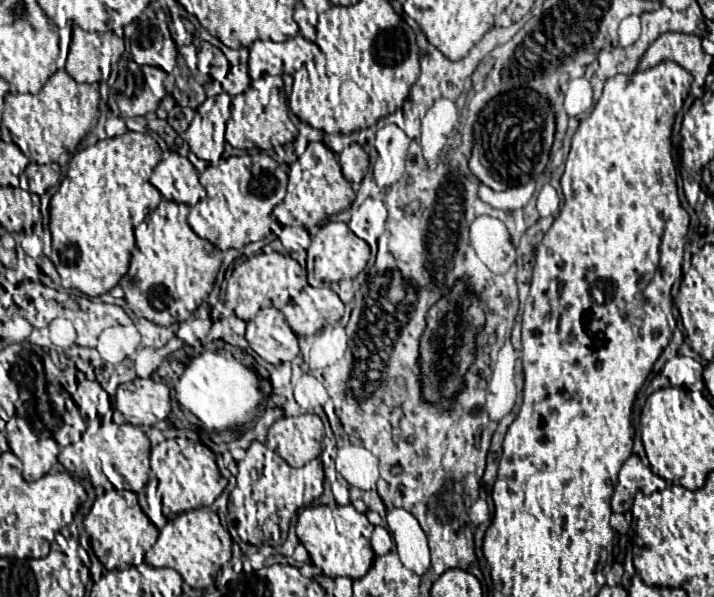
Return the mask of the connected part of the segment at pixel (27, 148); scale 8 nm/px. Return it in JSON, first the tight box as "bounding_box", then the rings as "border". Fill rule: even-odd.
{"bounding_box":[2,71,99,165],"border":[[[57,71],[57,73],[53,73],[53,75],[49,77],[49,81],[47,81],[47,83],[43,85],[43,89],[41,89],[41,91],[39,91],[37,95],[8,93],[7,96],[5,96],[5,109],[2,114],[2,124],[6,126],[7,129],[10,131],[13,142],[20,148],[20,150],[26,156],[29,157],[31,161],[34,161],[39,165],[50,164],[50,163],[55,163],[55,161],[57,161],[57,159],[61,157],[61,153],[65,153],[65,151],[67,151],[67,153],[71,153],[71,151],[75,151],[75,149],[77,149],[77,145],[79,145],[79,143],[81,143],[81,139],[83,139],[83,137],[85,137],[85,135],[89,133],[89,129],[91,129],[93,121],[97,119],[97,111],[99,111],[99,109],[97,109],[97,105],[99,105],[99,89],[97,89],[97,85],[87,85],[87,83],[77,83],[77,81],[75,81],[75,79],[73,79],[73,77],[71,77],[71,75],[67,73],[67,71]],[[19,99],[31,99],[31,105],[29,105],[29,107],[31,107],[31,115],[27,117],[27,127],[25,127],[25,115],[21,115],[21,109],[19,109],[19,113],[15,111],[15,107],[17,107],[17,101],[19,101]]]}

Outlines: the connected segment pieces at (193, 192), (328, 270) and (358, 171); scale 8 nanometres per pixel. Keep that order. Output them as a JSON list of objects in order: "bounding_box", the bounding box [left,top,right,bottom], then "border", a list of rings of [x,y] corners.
[{"bounding_box":[151,153,206,207],"border":[[[171,153],[153,169],[151,185],[155,185],[165,199],[185,203],[189,207],[206,197],[195,167],[187,157],[181,157],[179,153]]]},{"bounding_box":[307,221,369,283],"border":[[[329,221],[319,229],[319,233],[311,239],[311,247],[307,249],[307,265],[313,267],[313,275],[325,283],[339,283],[341,279],[357,277],[369,261],[369,245],[361,241],[355,233],[349,233],[347,223]]]},{"bounding_box":[339,143,370,183],"border":[[[357,143],[339,153],[339,163],[345,179],[351,183],[361,183],[370,166],[369,155]]]}]

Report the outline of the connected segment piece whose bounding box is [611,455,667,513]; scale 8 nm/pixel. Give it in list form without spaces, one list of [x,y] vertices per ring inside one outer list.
[[[631,455],[619,471],[617,487],[614,487],[611,498],[611,509],[615,513],[627,513],[637,491],[649,495],[666,486],[667,482],[663,478],[655,475],[637,455]]]

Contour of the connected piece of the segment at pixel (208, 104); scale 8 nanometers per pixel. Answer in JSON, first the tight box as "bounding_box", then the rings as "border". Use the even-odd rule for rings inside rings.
{"bounding_box":[197,93,232,131],"border":[[[221,93],[215,97],[207,98],[197,109],[201,111],[201,115],[215,115],[217,119],[217,129],[223,127],[226,131],[226,124],[231,116],[232,98],[227,93]]]}

